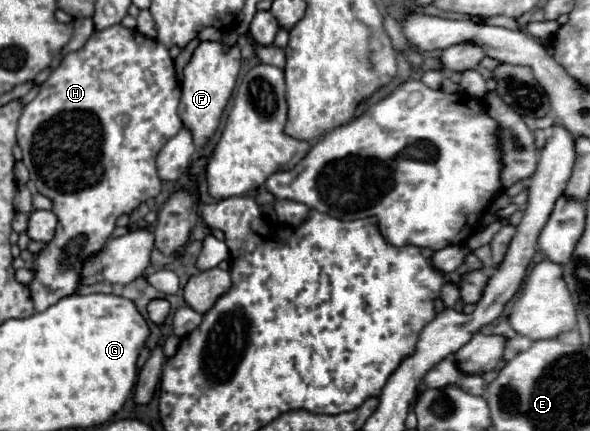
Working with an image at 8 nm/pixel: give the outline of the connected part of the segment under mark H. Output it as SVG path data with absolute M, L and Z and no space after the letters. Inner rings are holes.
M116 24L94 32L80 50L66 54L60 66L40 86L38 96L24 106L18 122L18 146L24 154L22 162L38 192L54 202L52 212L58 216L54 240L46 244L32 264L36 278L28 288L36 312L50 308L64 296L76 294L82 262L106 246L116 218L130 214L142 202L160 194L162 180L156 174L156 156L160 148L182 130L176 112L178 102L180 84L168 48L154 38L142 36L138 30ZM122 116L128 116L128 122L124 122Z

